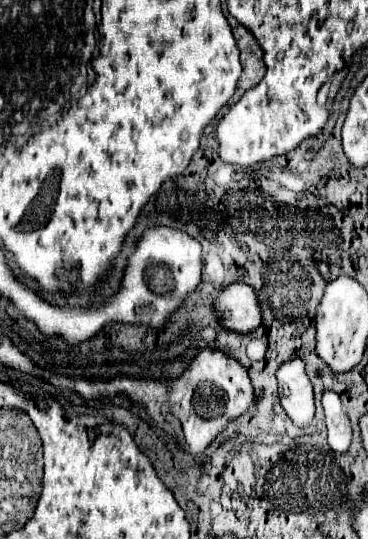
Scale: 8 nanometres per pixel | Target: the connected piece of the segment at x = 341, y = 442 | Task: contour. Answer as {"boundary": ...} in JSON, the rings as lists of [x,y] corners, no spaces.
{"boundary":[[[332,389],[322,393],[322,407],[326,413],[326,427],[328,427],[328,443],[332,451],[346,453],[352,439],[352,427],[346,417],[346,411],[340,403],[340,395]]]}

